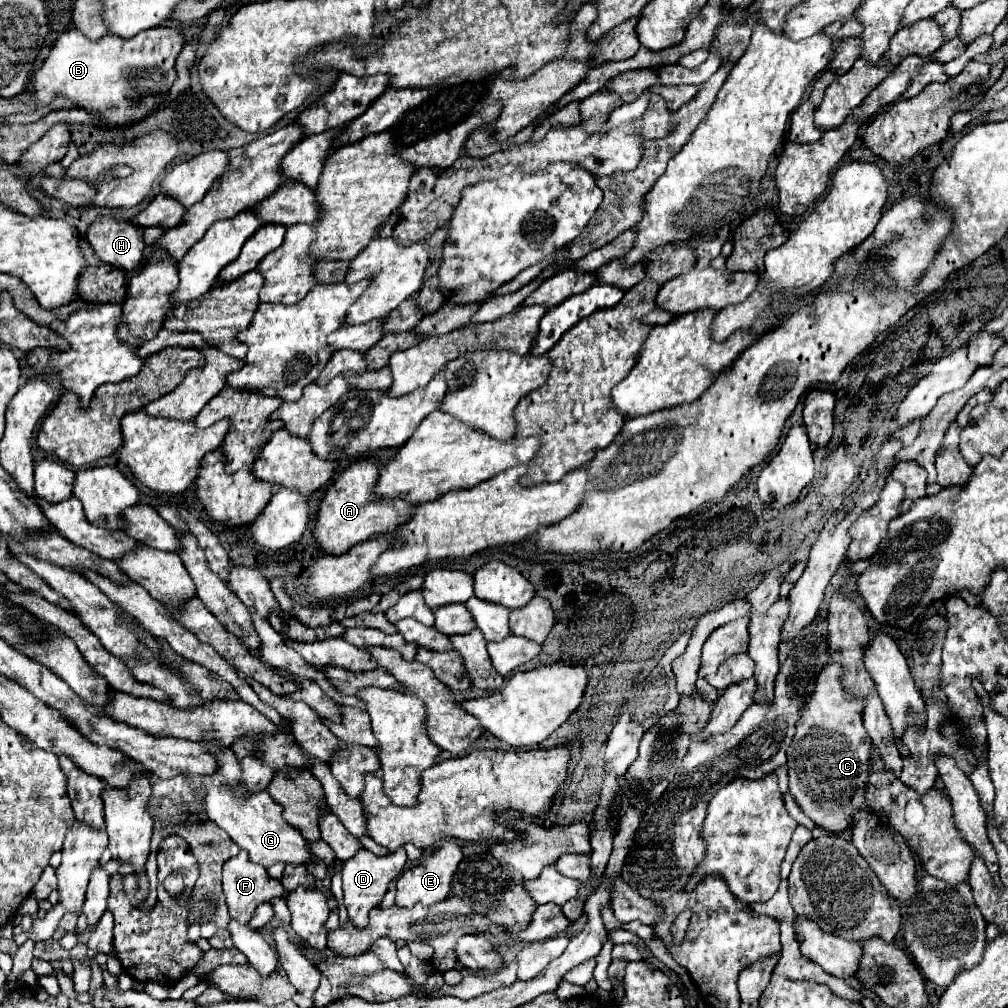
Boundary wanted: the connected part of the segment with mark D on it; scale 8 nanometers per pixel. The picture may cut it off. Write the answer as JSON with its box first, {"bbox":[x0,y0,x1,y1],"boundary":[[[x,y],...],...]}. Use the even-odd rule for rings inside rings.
{"bbox":[343,848,407,928],"boundary":[[[399,848],[397,852],[391,852],[387,856],[375,856],[369,850],[361,850],[357,852],[355,858],[343,864],[343,904],[355,928],[365,928],[369,924],[369,912],[381,904],[389,882],[401,876],[405,864],[407,864],[405,848]]]}

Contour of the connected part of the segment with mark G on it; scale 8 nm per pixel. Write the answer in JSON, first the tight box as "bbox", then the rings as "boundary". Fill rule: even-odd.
{"bbox":[189,744,317,868],"boundary":[[[215,744],[209,746],[209,750],[213,752],[213,756],[217,756],[219,770],[213,776],[189,776],[191,786],[195,790],[199,788],[207,790],[207,796],[203,800],[207,818],[215,822],[219,828],[223,828],[231,836],[231,840],[239,844],[243,850],[247,850],[251,860],[255,864],[261,864],[263,868],[269,868],[277,862],[291,864],[291,866],[317,864],[315,854],[309,852],[309,842],[301,836],[299,828],[285,822],[285,818],[281,816],[283,806],[277,804],[269,796],[269,792],[259,792],[257,796],[247,796],[247,798],[239,798],[233,792],[233,788],[237,788],[237,780],[241,772],[239,760],[235,758],[235,754],[229,748],[215,748]],[[225,782],[229,782],[229,786],[225,786]]]}

